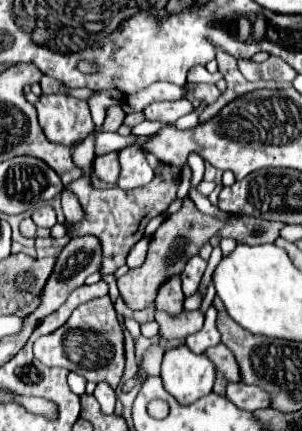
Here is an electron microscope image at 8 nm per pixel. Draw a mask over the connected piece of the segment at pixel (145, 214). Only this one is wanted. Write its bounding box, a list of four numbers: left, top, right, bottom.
[65,135,179,275]

